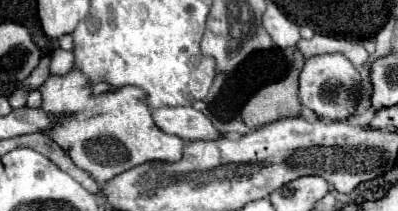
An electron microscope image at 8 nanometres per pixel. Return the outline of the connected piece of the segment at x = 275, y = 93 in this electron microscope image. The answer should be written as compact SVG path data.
M296 49L294 63L292 63L288 77L262 87L246 101L246 105L240 111L240 117L248 127L256 129L260 125L278 121L282 117L300 115L302 105L298 101L298 73L300 73L302 61L304 57Z

